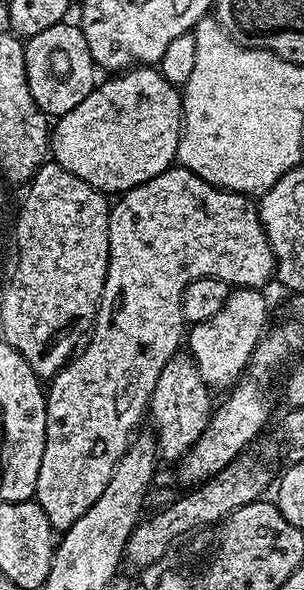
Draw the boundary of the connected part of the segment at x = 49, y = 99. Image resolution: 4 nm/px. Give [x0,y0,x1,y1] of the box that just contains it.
[24,22,98,118]

